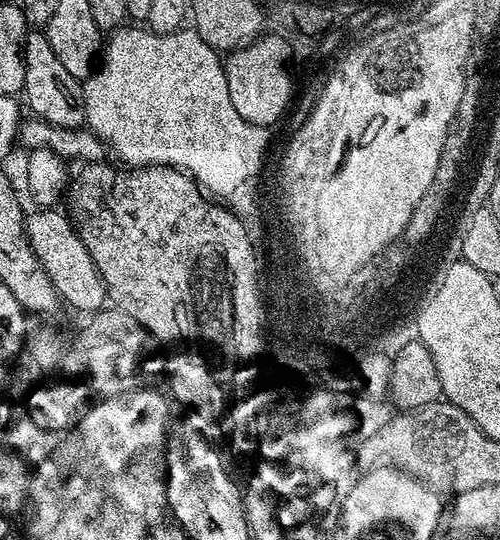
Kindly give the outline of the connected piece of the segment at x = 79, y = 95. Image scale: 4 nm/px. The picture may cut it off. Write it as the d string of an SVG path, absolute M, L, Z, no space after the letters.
M40 30L29 31L24 39L23 95L33 115L57 128L78 128L85 123L83 85L67 73L55 57L47 35Z

